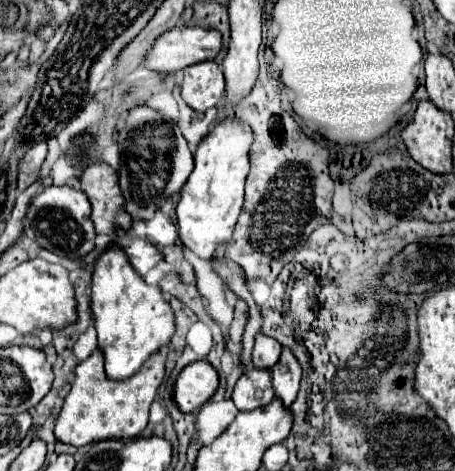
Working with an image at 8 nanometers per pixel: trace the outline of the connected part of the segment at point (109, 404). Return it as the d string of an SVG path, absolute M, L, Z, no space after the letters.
M97 348L87 360L79 362L75 368L75 380L71 382L71 390L65 396L63 408L59 412L57 424L55 424L55 438L73 444L73 446L85 446L91 442L101 442L107 438L135 438L143 432L149 418L149 406L157 394L157 388L163 382L165 376L165 360L167 354L157 350L153 352L141 370L125 380L111 380L105 374L103 368L103 352Z

